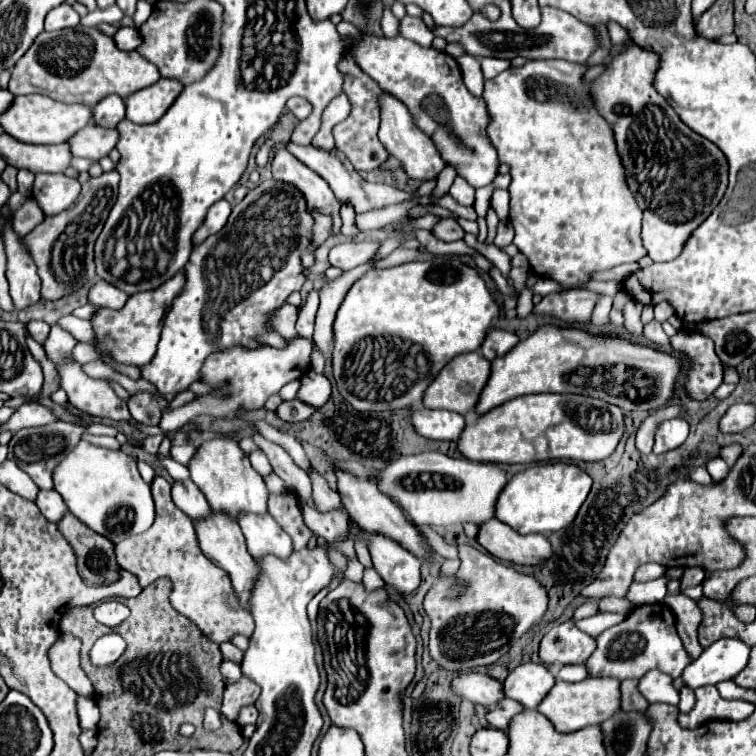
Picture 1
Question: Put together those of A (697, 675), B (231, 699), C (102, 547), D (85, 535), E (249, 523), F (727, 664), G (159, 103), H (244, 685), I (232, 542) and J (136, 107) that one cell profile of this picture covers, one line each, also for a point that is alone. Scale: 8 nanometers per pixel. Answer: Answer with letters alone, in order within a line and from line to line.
A F
B H
C D
E
G J
I

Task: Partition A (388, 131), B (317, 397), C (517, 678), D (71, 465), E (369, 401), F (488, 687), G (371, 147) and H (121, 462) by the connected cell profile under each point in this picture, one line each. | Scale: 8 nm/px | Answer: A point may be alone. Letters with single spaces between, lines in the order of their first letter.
A
B
C
D H
E
F
G

